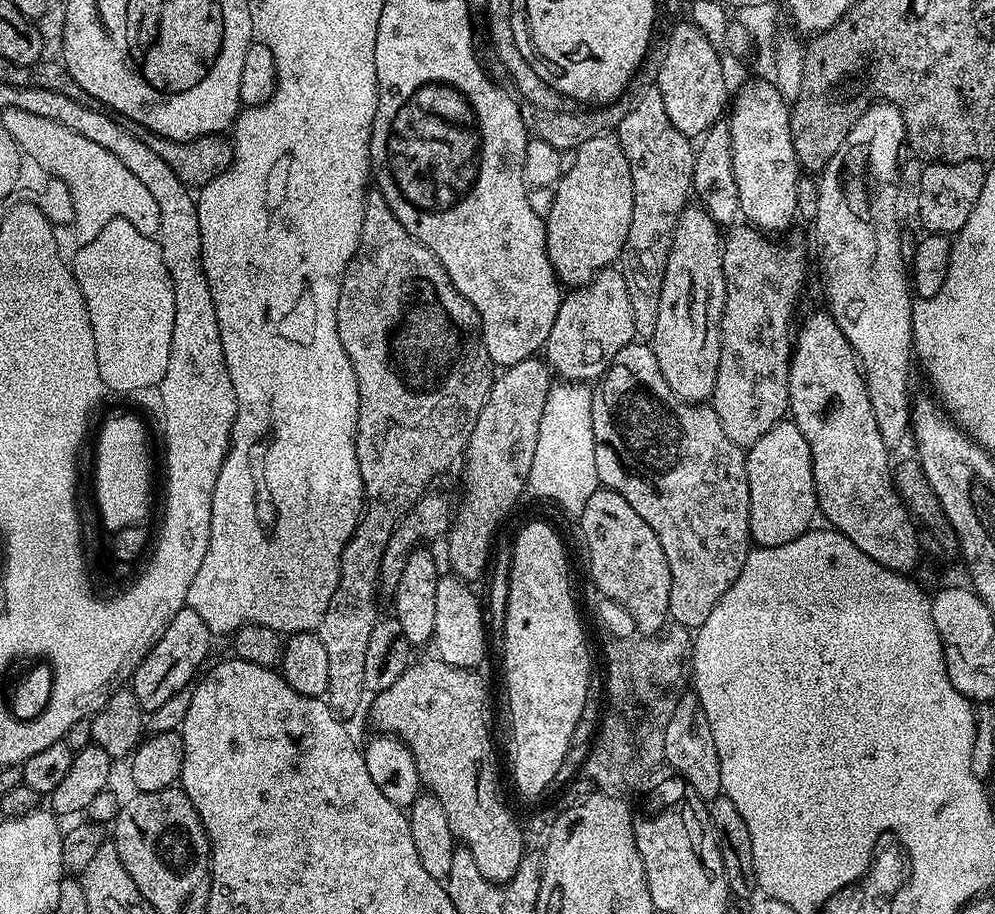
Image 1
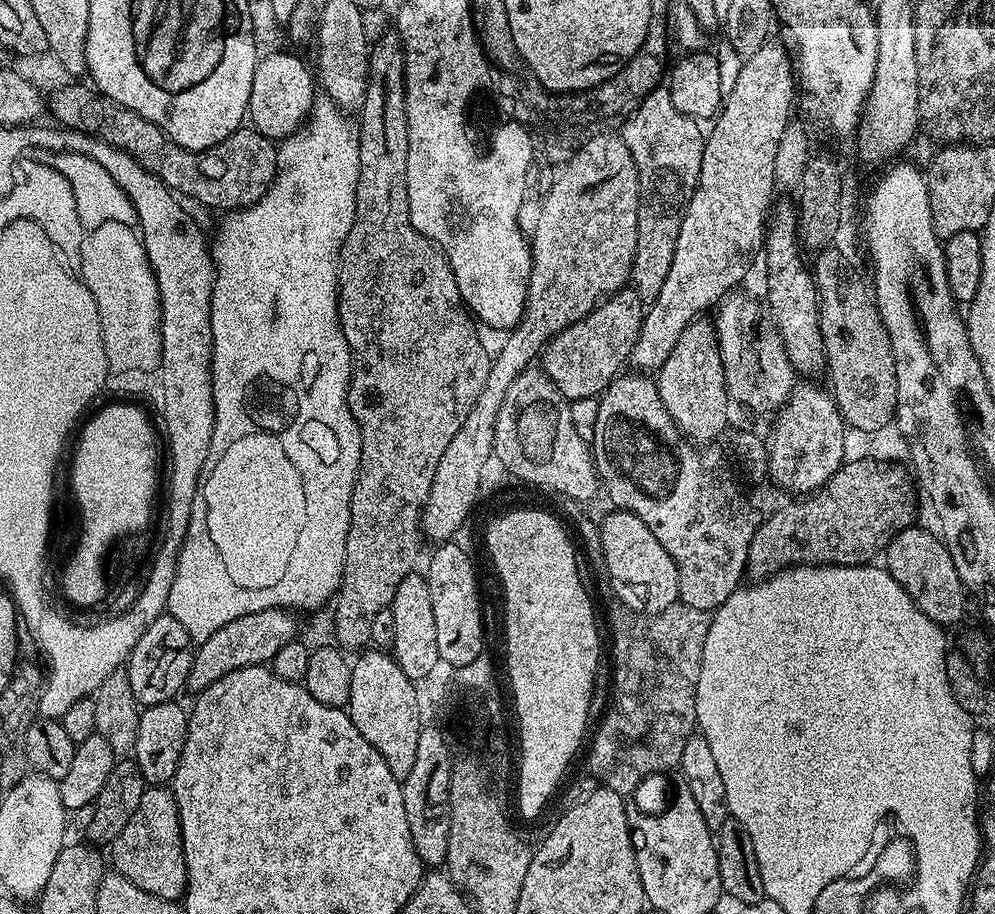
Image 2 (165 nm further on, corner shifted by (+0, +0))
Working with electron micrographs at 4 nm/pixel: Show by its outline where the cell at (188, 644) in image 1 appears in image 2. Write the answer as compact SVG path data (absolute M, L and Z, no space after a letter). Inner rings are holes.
M167 614L159 616L145 630L142 638L134 646L134 650L126 661L126 671L130 678L130 690L134 690L134 698L142 706L149 704L166 704L179 688L183 689L188 682L194 642L190 634L186 634L182 622Z

